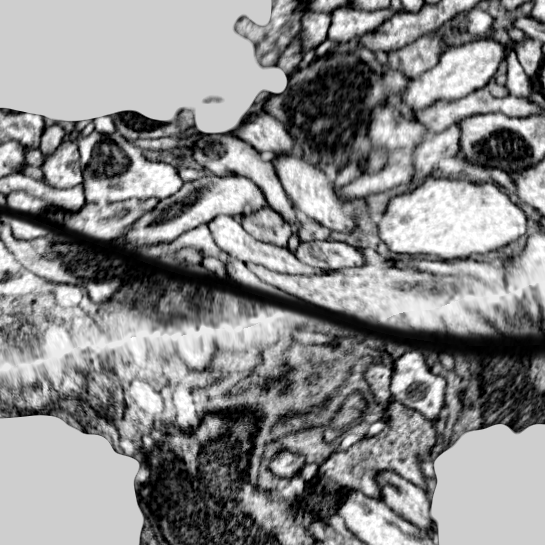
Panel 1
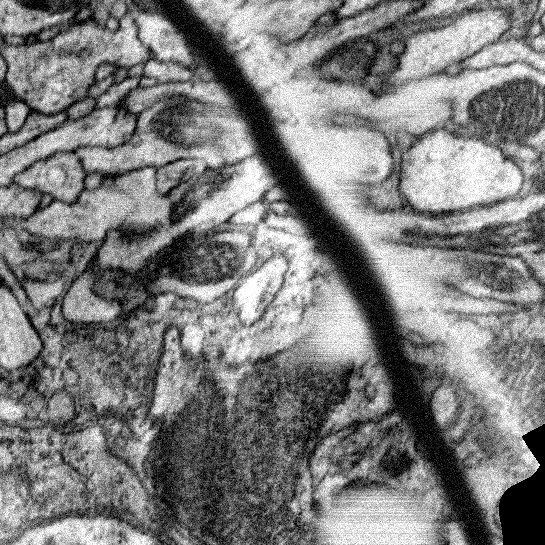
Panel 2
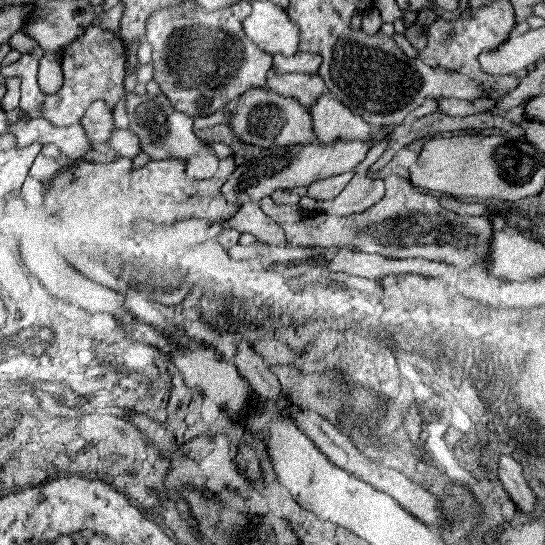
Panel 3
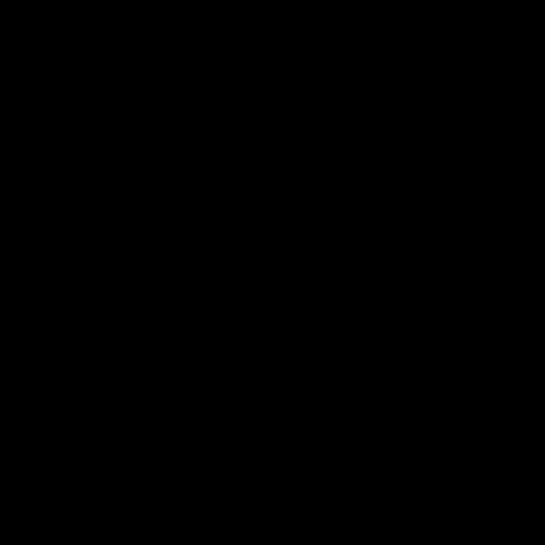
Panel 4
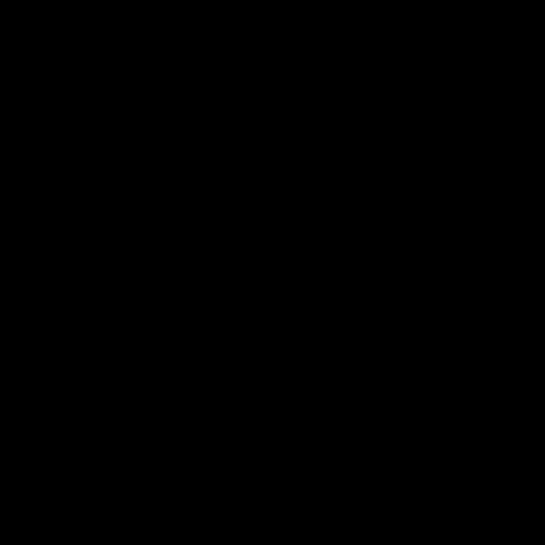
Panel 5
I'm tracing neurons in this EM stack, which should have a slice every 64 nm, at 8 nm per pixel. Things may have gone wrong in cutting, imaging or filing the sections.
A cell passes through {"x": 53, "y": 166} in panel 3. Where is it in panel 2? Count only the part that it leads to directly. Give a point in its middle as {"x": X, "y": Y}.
{"x": 61, "y": 175}

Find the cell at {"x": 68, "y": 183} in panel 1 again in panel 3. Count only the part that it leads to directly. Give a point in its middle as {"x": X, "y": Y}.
{"x": 126, "y": 142}

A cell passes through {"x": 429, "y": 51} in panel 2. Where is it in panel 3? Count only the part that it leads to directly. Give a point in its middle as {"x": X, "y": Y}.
{"x": 520, "y": 52}

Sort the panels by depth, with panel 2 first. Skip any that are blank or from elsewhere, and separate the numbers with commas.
2, 1, 3

